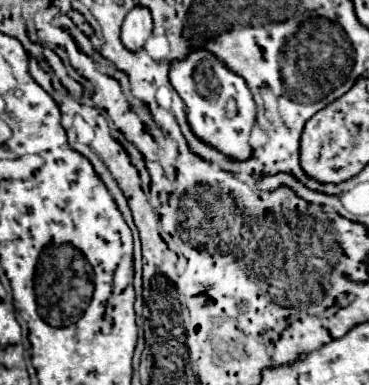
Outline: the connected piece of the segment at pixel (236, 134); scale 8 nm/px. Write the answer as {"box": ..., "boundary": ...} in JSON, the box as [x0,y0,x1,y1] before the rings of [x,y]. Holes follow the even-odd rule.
{"box":[170,49,256,159],"boundary":[[[194,49],[182,61],[172,61],[170,83],[186,103],[188,123],[196,137],[232,159],[248,159],[252,155],[248,137],[256,121],[256,105],[246,81],[240,75],[226,69],[226,65],[222,65],[214,53],[206,49]],[[230,99],[232,109],[226,109]]]}

